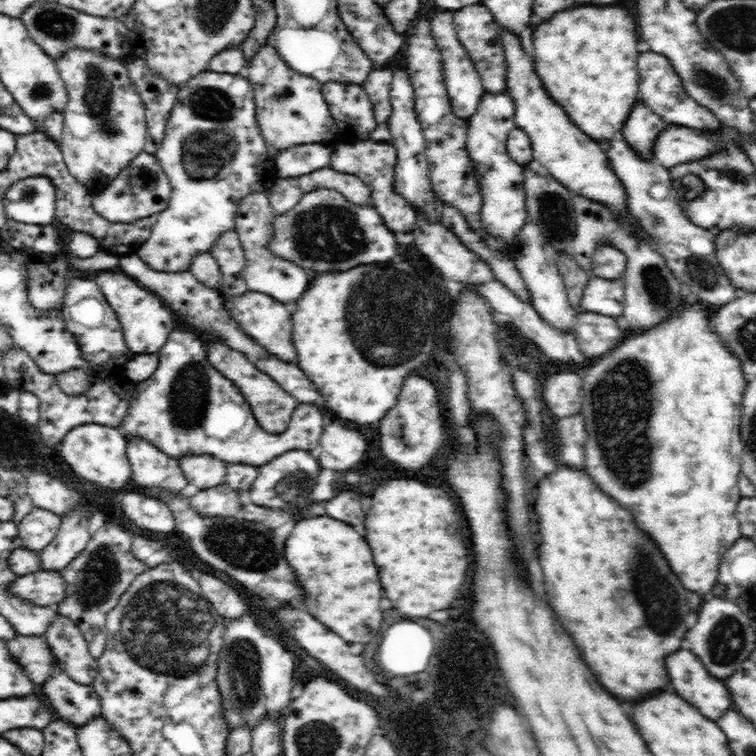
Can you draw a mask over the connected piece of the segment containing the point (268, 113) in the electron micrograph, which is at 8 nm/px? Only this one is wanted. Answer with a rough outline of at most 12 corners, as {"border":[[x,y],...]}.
{"border":[[271,45],[245,68],[269,158],[328,143],[322,83]]}

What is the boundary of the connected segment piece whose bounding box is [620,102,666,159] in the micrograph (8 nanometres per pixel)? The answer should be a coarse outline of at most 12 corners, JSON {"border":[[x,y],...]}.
{"border":[[636,102],[624,139],[642,159],[654,159],[652,142],[666,124]]}

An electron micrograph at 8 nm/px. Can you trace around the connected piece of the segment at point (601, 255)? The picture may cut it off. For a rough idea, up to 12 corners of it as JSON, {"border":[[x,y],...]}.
{"border":[[609,244],[598,246],[591,277],[624,279],[626,259]]}

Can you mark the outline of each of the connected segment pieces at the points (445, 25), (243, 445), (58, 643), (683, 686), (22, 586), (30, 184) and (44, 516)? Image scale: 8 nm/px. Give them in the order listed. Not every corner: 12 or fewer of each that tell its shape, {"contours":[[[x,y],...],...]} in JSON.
{"contours":[[[452,12],[432,18],[451,111],[468,121],[485,94]],[[177,325],[116,426],[179,461],[257,468],[318,446],[324,412],[268,434]],[[56,616],[45,641],[78,684],[91,685],[98,663],[79,626]],[[688,650],[668,656],[674,692],[716,720],[733,708],[727,685]],[[41,569],[10,584],[11,596],[54,606],[66,594],[58,572]],[[48,176],[15,182],[2,202],[8,219],[57,223]],[[35,508],[17,526],[21,548],[39,554],[61,519]]]}

